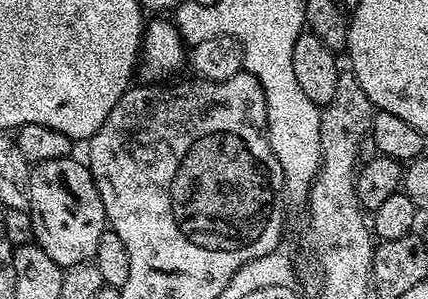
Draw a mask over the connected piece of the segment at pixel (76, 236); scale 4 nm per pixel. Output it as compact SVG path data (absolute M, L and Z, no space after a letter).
M75 156L45 160L34 163L31 172L31 208L29 213L35 233L34 245L40 246L51 259L57 260L57 264L64 268L92 261L97 252L97 240L101 240L107 226L105 208L101 204L101 196L97 192L91 171L80 159L79 162Z

